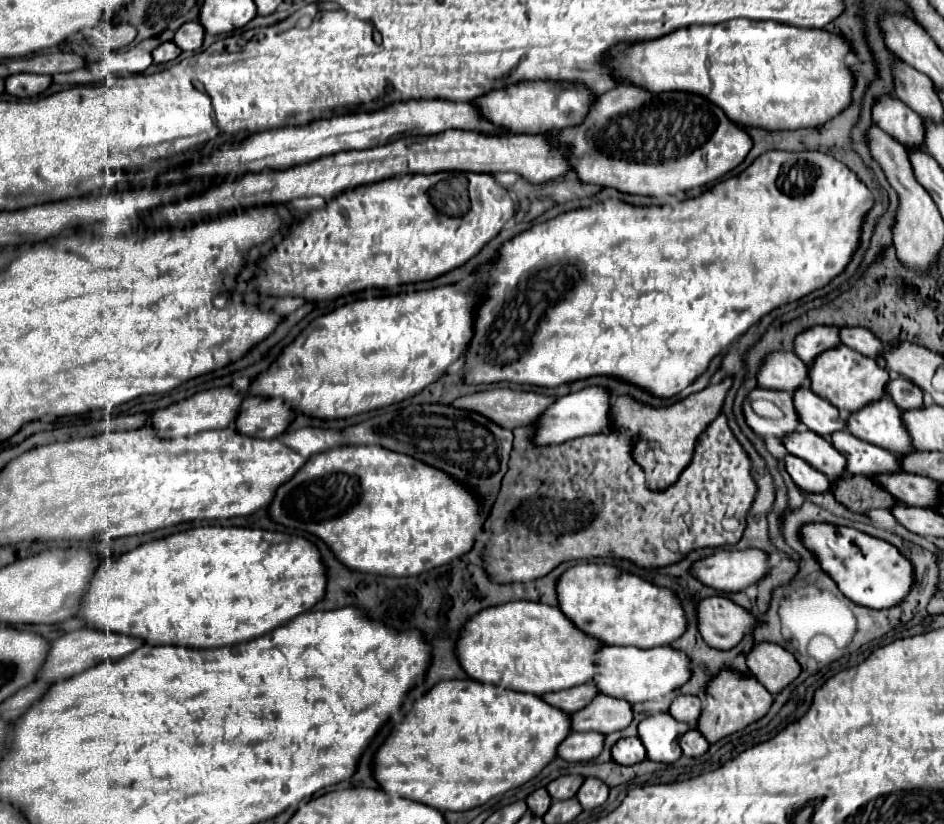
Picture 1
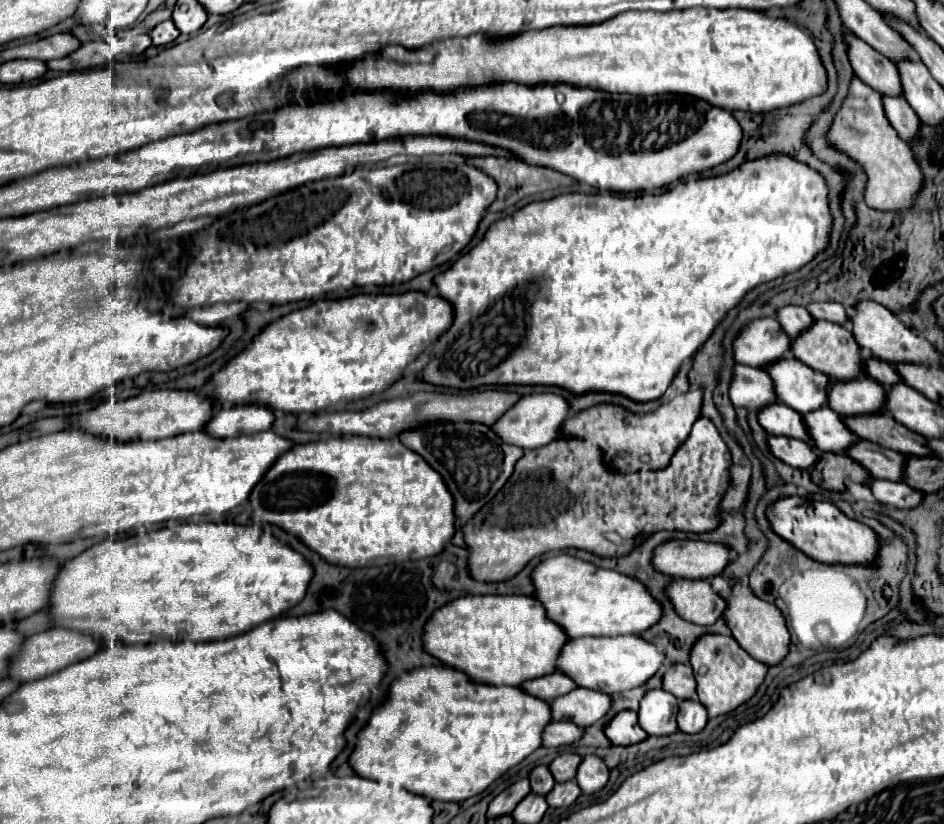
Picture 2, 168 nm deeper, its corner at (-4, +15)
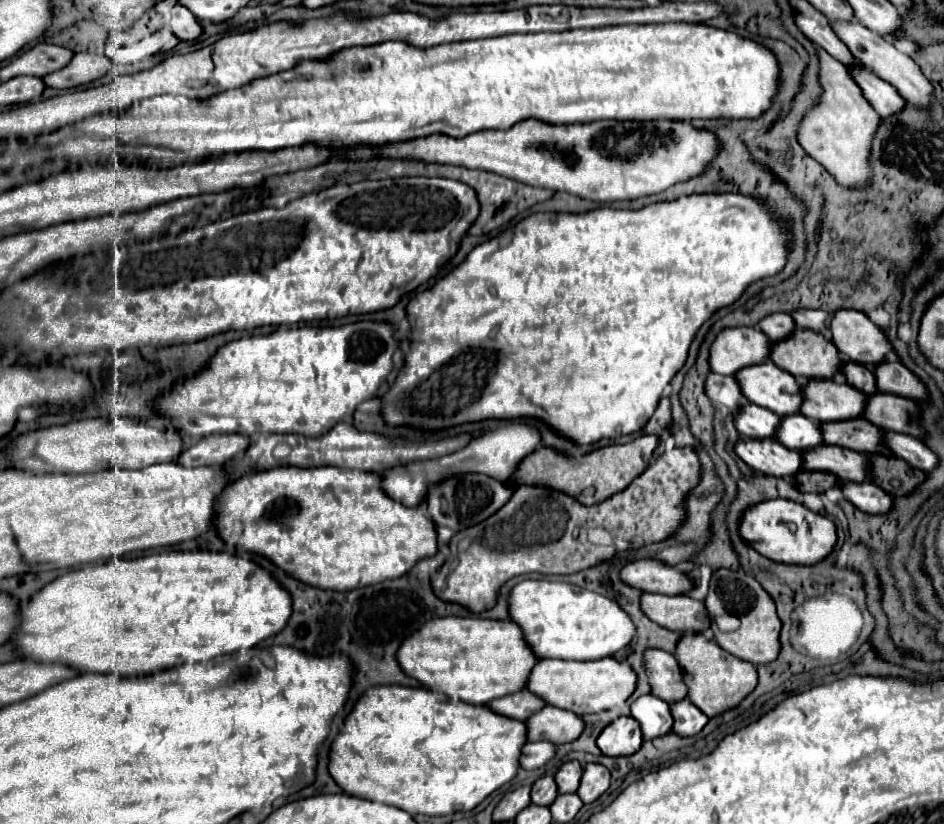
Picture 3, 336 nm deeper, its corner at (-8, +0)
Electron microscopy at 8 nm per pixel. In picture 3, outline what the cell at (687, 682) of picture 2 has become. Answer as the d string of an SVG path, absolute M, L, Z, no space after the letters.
M645 651L645 671L649 675L651 693L667 703L675 703L687 697L683 673L677 659L665 651Z

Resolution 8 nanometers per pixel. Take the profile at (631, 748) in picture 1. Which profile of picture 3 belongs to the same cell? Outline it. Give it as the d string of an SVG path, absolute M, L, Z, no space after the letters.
M619 717L609 723L597 737L597 747L611 757L633 755L643 743L641 727L633 717Z

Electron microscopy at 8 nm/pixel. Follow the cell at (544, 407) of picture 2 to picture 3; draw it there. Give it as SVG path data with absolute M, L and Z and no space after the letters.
M509 423L505 427L499 427L495 431L481 435L481 439L473 439L473 443L469 443L469 447L463 447L461 451L455 451L453 455L445 455L441 459L413 461L413 463L405 463L401 467L391 467L389 471L383 471L381 489L393 501L399 501L409 507L421 507L421 505L425 505L429 485L443 483L445 479L451 479L453 475L467 475L469 471L473 471L473 473L483 473L483 475L491 475L493 479L505 481L517 469L517 463L525 455L529 455L537 445L539 445L539 431L535 427Z

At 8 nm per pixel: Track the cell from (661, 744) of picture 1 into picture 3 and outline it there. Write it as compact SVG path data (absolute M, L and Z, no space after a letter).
M641 695L631 703L631 717L641 725L643 739L653 739L671 731L673 717L669 705L655 695Z

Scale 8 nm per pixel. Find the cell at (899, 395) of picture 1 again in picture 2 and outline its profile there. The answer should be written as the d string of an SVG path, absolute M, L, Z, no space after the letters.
M877 358L865 360L865 372L871 374L885 388L891 388L893 384L899 384L901 382L901 376L895 370L895 366L893 364L885 364L883 360L877 360Z

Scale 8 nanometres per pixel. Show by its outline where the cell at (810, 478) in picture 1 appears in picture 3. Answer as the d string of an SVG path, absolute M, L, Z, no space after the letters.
M743 439L733 445L733 451L753 471L773 477L793 477L803 469L801 455L783 447L775 439Z

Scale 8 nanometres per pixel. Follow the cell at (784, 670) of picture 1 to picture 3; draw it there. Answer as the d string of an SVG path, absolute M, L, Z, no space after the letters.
M731 569L713 571L711 581L709 581L709 593L705 597L705 607L713 621L719 621L723 615L729 615L729 617L739 619L741 623L739 629L735 631L721 631L717 629L717 625L711 625L717 645L721 645L725 651L753 665L771 663L773 659L777 659L779 649L781 649L779 645L781 621L777 617L771 595L751 575L743 571L731 571Z

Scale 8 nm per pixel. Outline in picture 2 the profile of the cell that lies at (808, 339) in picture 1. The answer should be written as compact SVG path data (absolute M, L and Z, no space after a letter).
M783 306L777 312L781 316L781 326L783 330L795 340L797 336L801 336L801 332L805 332L815 320L813 316L809 316L807 308L803 306Z

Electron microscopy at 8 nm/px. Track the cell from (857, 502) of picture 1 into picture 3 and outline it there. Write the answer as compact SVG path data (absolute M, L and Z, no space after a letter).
M801 469L797 475L797 489L801 493L825 493L827 489L835 487L837 485L837 477L831 475L831 473L825 473L825 471L805 471Z

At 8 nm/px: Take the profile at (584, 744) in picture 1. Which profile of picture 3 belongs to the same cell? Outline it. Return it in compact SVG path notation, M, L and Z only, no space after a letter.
M537 741L537 743L525 743L519 759L521 769L539 769L543 767L551 757L555 755L555 745L549 741Z

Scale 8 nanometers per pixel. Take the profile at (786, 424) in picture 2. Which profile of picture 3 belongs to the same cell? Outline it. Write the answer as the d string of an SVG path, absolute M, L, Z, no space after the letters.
M753 403L741 405L741 409L733 417L733 425L743 437L751 439L765 439L773 437L779 427L779 417L765 407L757 407Z

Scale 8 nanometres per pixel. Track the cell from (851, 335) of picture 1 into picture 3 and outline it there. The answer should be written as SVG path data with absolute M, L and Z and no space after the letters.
M797 309L797 311L791 311L791 317L795 321L795 327L801 327L801 329L811 329L811 331L817 331L817 333L823 333L827 335L827 321L829 321L829 315L821 309Z

